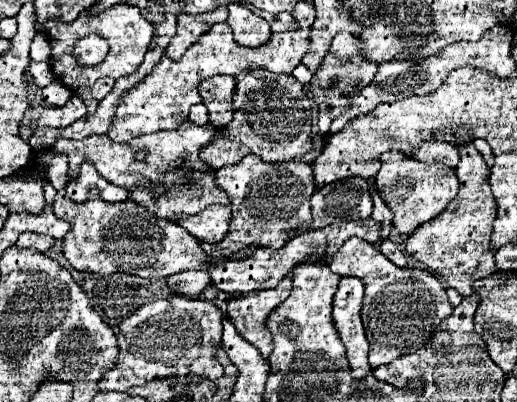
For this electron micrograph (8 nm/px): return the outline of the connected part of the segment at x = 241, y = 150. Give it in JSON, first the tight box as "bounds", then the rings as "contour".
{"bounds":[200,68,312,168],"contour":[[[248,68],[248,72],[240,72],[234,80],[234,118],[228,128],[216,128],[212,144],[200,150],[200,160],[212,164],[212,168],[222,168],[238,164],[238,160],[248,154],[260,156],[266,162],[282,162],[298,160],[312,150],[312,100],[292,74],[274,74],[264,68]]]}

